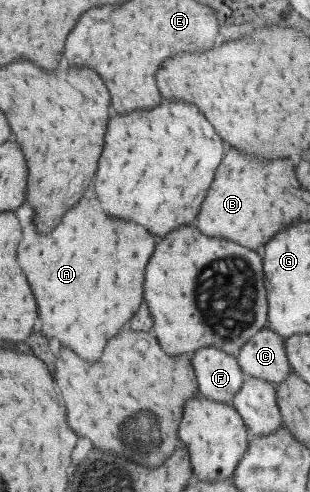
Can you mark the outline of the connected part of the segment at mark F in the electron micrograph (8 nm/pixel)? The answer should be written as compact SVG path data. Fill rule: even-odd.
M202 347L191 358L198 381L198 391L207 399L232 405L244 382L244 372L236 356L216 347Z

